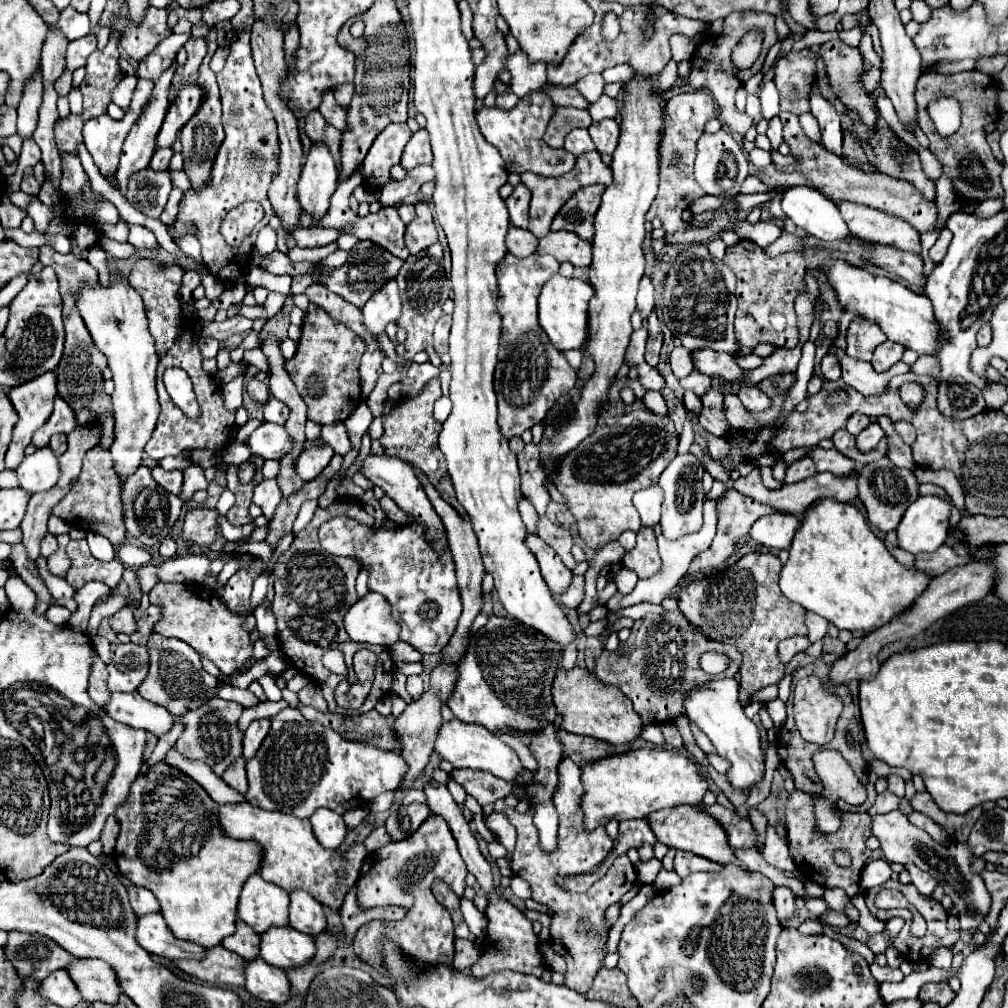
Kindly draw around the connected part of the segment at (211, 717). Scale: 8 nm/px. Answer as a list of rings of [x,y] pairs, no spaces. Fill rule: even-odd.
[[[209,699],[205,701],[205,705],[201,705],[195,711],[185,713],[181,719],[185,723],[185,733],[179,737],[179,741],[175,743],[175,749],[179,749],[179,753],[183,753],[187,759],[199,759],[203,763],[207,763],[213,773],[217,773],[217,777],[223,775],[223,771],[237,759],[243,755],[243,733],[237,727],[237,721],[243,713],[243,705],[235,703],[235,701],[223,701],[223,699]]]

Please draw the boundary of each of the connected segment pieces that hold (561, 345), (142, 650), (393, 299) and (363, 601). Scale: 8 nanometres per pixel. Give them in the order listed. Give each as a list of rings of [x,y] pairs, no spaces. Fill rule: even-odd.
[[[555,275],[551,277],[539,293],[539,325],[547,333],[555,349],[581,349],[587,335],[587,305],[593,297],[593,289],[587,281],[575,277]]]
[[[119,645],[109,663],[109,691],[135,691],[139,681],[147,677],[149,655],[145,645]]]
[[[395,279],[389,281],[379,293],[375,293],[375,297],[367,301],[367,305],[361,309],[361,315],[363,315],[365,329],[371,333],[371,337],[377,341],[379,351],[383,353],[379,345],[379,335],[385,331],[387,323],[397,321],[401,315],[401,301],[399,301]]]
[[[367,593],[361,597],[345,615],[345,629],[353,641],[359,643],[375,643],[375,645],[393,645],[399,641],[399,623],[391,617],[391,605],[381,593]]]

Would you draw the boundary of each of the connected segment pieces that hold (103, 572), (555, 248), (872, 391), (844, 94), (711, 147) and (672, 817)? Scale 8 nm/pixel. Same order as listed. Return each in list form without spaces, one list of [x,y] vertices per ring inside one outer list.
[[[69,541],[67,545],[67,555],[71,559],[71,569],[67,573],[67,581],[79,589],[83,587],[87,581],[103,581],[105,585],[109,585],[111,589],[119,583],[121,573],[123,573],[123,565],[119,559],[113,559],[111,563],[103,563],[97,561],[87,547],[87,541]]]
[[[551,231],[547,237],[539,239],[537,255],[553,255],[559,263],[569,261],[575,267],[589,267],[591,263],[591,243],[581,239],[577,233]]]
[[[831,349],[839,361],[841,361],[841,367],[843,367],[843,381],[857,389],[861,395],[865,397],[877,397],[877,395],[883,395],[887,391],[887,383],[891,381],[891,377],[896,375],[902,375],[907,373],[905,369],[910,371],[910,366],[905,363],[897,363],[893,365],[889,371],[883,371],[883,373],[875,373],[873,365],[871,363],[863,363],[863,361],[855,361],[853,357],[847,357],[845,351],[839,351],[839,349]]]
[[[833,39],[821,45],[821,57],[827,67],[829,83],[837,93],[837,99],[857,111],[859,119],[873,127],[877,121],[877,109],[871,93],[863,87],[863,59],[857,47],[845,45],[841,39]]]
[[[719,129],[717,133],[703,133],[697,141],[697,159],[695,159],[695,179],[707,195],[719,197],[733,197],[739,193],[741,183],[747,177],[747,157],[741,151],[739,143],[725,131]]]
[[[681,805],[681,807],[671,807],[671,809],[661,809],[659,813],[651,813],[649,819],[649,825],[651,825],[651,831],[655,833],[657,841],[665,843],[667,847],[673,847],[677,851],[691,851],[695,855],[701,855],[701,857],[707,857],[715,863],[735,863],[735,865],[741,865],[745,867],[743,863],[739,863],[733,853],[731,853],[731,847],[727,843],[727,835],[725,831],[721,829],[721,825],[709,817],[707,813],[701,813],[697,811],[695,807],[691,805]]]

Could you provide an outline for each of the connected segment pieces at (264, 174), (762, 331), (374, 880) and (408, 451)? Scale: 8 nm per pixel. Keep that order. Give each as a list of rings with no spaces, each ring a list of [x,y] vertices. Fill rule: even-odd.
[[[239,29],[235,33],[227,63],[223,71],[217,73],[217,83],[221,91],[221,103],[223,103],[225,139],[223,139],[223,145],[219,147],[219,153],[215,155],[211,177],[201,189],[191,187],[189,191],[185,191],[179,203],[177,219],[173,225],[167,227],[169,235],[175,241],[183,239],[185,235],[195,235],[201,243],[201,257],[207,271],[223,283],[237,283],[249,271],[248,253],[254,247],[259,231],[268,225],[271,217],[275,217],[275,209],[271,209],[267,189],[271,185],[271,177],[275,177],[277,167],[279,167],[279,137],[275,129],[275,119],[271,117],[271,111],[267,109],[263,101],[261,83],[255,73],[255,65],[251,61],[249,33],[251,33],[249,29]],[[243,201],[259,201],[263,205],[265,215],[250,233],[250,237],[244,240],[239,251],[242,254],[235,257],[237,251],[231,245],[225,245],[223,237],[219,235],[219,225],[223,217],[227,215],[227,211],[231,211]]]
[[[739,241],[727,247],[723,263],[735,273],[735,297],[739,301],[735,313],[735,335],[741,345],[741,355],[751,353],[757,343],[771,343],[775,347],[793,349],[799,343],[799,325],[793,301],[805,291],[805,261],[799,253],[783,253],[767,257],[753,241]]]
[[[429,815],[427,821],[405,841],[387,843],[383,849],[369,853],[363,861],[361,875],[357,881],[357,899],[363,909],[367,907],[379,907],[379,905],[401,905],[407,907],[409,913],[403,921],[369,921],[361,925],[353,939],[355,953],[373,965],[381,973],[381,949],[379,949],[379,937],[387,933],[393,937],[395,945],[405,955],[411,955],[413,959],[421,961],[421,965],[437,965],[437,963],[449,963],[453,961],[453,921],[449,911],[435,899],[431,885],[435,879],[443,879],[449,889],[457,897],[463,895],[465,889],[465,875],[467,869],[463,865],[463,859],[459,855],[459,849],[455,845],[455,837],[449,829],[449,825],[439,815]]]
[[[433,379],[421,391],[419,397],[401,399],[401,403],[393,409],[393,413],[387,419],[383,419],[383,429],[385,431],[383,431],[383,437],[379,441],[385,447],[387,455],[393,455],[393,457],[399,457],[403,461],[409,461],[409,463],[417,465],[429,477],[429,481],[441,493],[441,497],[445,501],[449,501],[461,513],[463,505],[459,505],[455,501],[455,491],[451,489],[451,479],[447,477],[447,463],[445,463],[445,457],[439,453],[439,447],[437,447],[439,423],[433,417],[433,403],[439,397],[441,397],[441,385],[439,385],[439,379]]]

